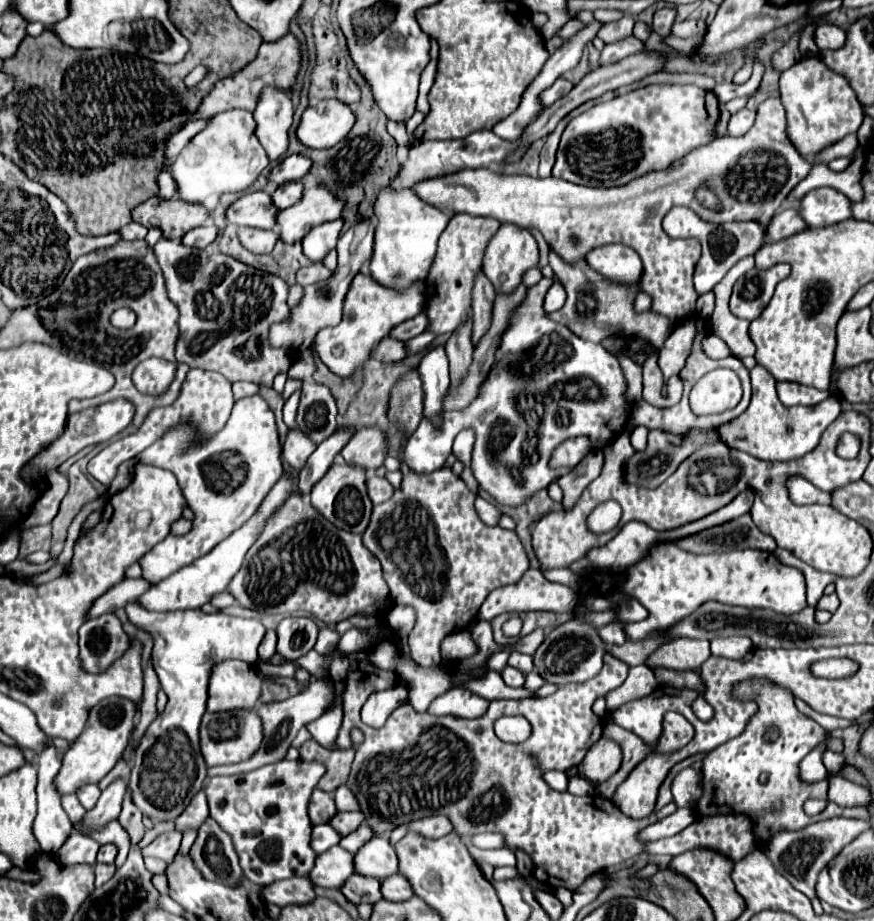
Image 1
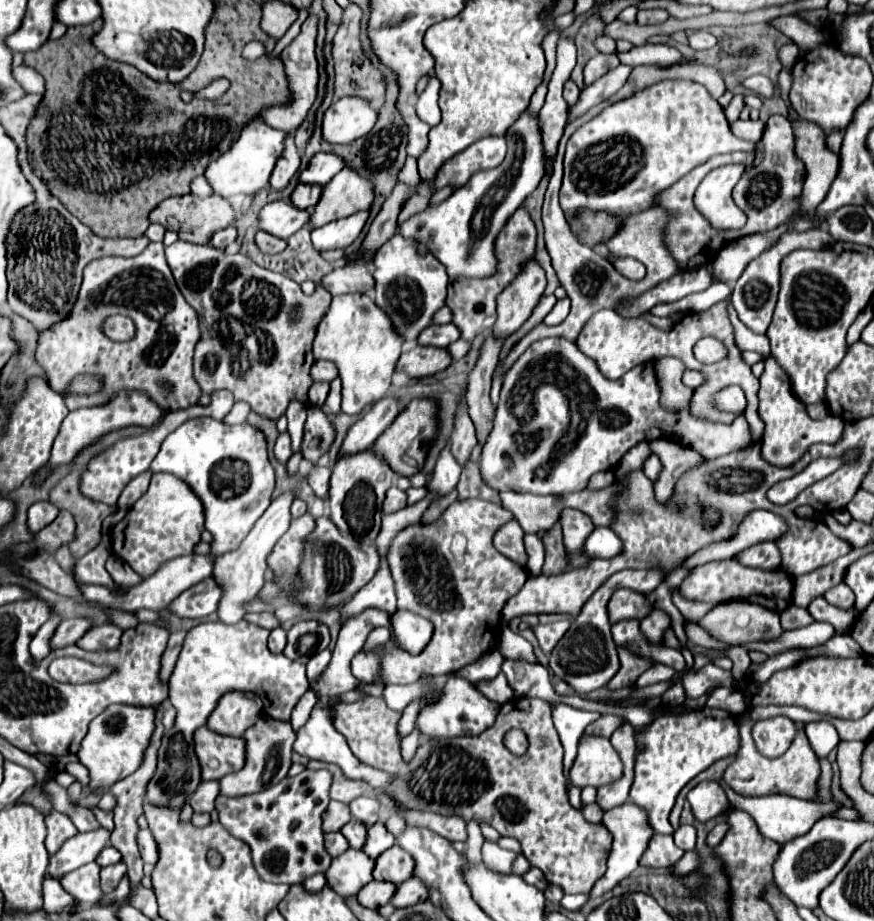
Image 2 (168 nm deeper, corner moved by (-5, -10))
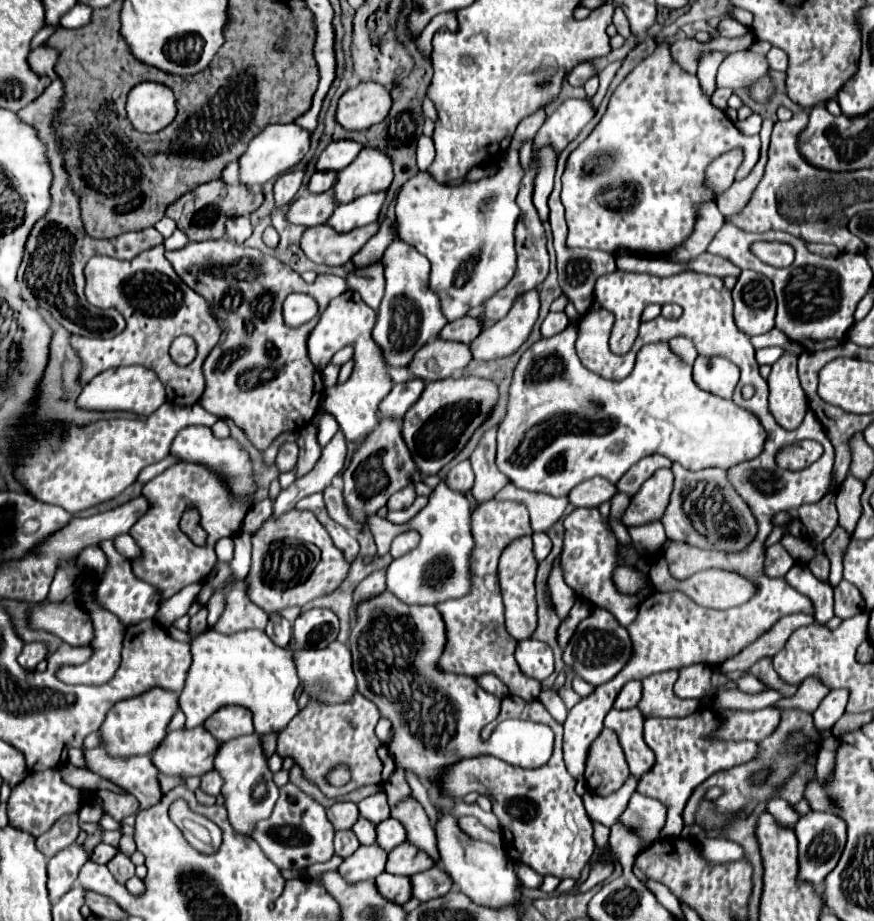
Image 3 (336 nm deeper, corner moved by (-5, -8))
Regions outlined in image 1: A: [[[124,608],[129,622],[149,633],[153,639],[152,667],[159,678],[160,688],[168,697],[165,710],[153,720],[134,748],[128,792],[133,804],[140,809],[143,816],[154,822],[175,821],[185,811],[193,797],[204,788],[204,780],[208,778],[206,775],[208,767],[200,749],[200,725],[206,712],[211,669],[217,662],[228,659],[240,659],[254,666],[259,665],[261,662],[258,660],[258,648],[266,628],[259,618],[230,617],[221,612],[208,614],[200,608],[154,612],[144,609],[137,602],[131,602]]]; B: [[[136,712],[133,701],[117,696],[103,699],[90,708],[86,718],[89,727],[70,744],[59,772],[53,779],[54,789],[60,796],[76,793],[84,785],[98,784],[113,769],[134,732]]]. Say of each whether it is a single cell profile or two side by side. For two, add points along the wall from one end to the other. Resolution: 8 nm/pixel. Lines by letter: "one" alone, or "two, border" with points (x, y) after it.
A: one
B: one

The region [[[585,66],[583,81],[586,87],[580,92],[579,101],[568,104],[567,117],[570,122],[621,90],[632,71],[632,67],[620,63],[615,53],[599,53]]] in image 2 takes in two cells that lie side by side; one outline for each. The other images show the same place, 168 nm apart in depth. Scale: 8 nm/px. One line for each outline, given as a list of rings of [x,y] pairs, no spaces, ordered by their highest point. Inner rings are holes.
[[[599,53],[598,55],[595,55],[588,61],[587,65],[585,65],[585,69],[583,69],[583,81],[585,85],[589,86],[591,83],[595,83],[595,80],[600,79],[600,77],[606,75],[606,72],[610,72],[610,70],[618,67],[620,64],[615,53]]]
[[[620,64],[595,80],[595,83],[584,87],[580,92],[579,101],[568,104],[567,117],[570,122],[582,117],[591,107],[598,106],[621,90],[629,79],[631,71],[632,67],[629,65]]]

